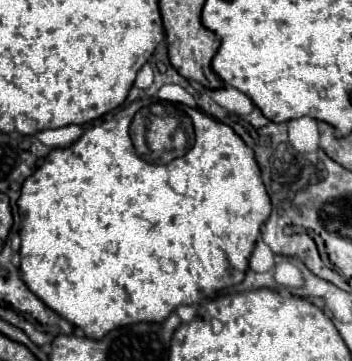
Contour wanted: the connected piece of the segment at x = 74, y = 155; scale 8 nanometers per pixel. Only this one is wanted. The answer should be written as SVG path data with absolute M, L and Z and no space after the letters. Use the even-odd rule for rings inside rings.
M137 99L131 105L115 111L113 115L109 115L107 119L103 119L99 125L93 125L89 129L85 129L85 133L69 147L65 149L53 149L45 163L31 175L25 179L23 187L21 187L21 197L17 201L17 207L23 215L23 223L21 223L21 277L27 283L27 287L47 305L51 307L55 313L59 313L61 317L65 317L69 323L81 327L85 331L85 335L89 335L91 339L101 339L105 333L109 333L115 327L121 325L129 325L129 323L139 323L139 321L163 321L167 319L179 305L191 305L191 303L199 303L203 297L207 297L209 293L221 291L225 287L237 285L243 281L247 269L249 269L249 257L251 251L261 235L261 225L267 221L269 213L271 213L271 201L269 195L265 191L265 185L261 181L261 171L259 165L255 161L255 153L251 147L247 147L243 143L243 139L225 123L205 115L199 109L191 109L181 105L181 111L185 111L191 117L193 129L195 129L195 145L177 159L169 159L169 147L163 147L161 143L157 147L153 147L153 153L147 153L145 159L141 159L131 143L129 137L129 125L133 115L149 105L151 101L145 99Z

